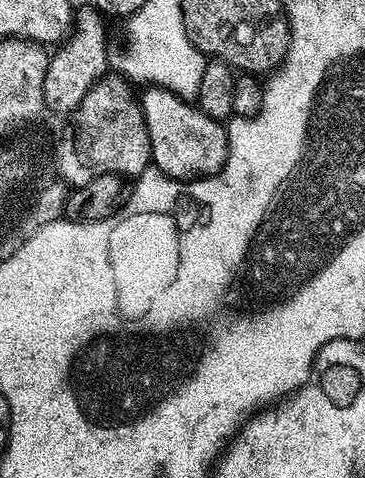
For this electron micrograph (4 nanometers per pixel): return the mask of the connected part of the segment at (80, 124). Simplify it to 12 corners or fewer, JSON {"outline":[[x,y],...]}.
{"outline":[[104,76],[56,142],[57,177],[83,186],[151,165],[142,106]]}

